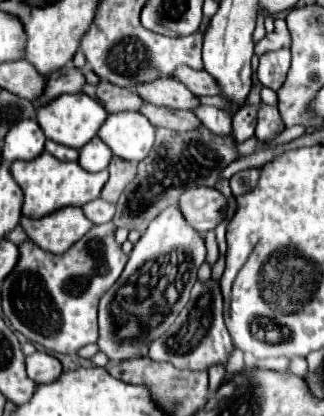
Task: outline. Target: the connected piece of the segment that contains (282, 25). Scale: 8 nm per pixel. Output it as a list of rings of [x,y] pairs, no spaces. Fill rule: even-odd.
[[[276,18],[276,28],[270,36],[264,36],[258,44],[256,44],[256,56],[262,56],[264,52],[270,50],[278,50],[278,48],[290,48],[290,34],[286,28],[286,20],[284,18]]]

